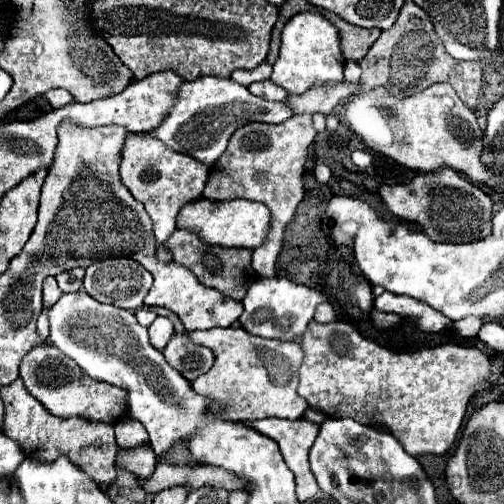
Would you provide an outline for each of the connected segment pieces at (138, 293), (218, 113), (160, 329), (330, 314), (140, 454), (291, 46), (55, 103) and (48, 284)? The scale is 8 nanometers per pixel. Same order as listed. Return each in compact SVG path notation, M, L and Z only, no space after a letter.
M128 257L96 261L86 269L86 275L84 275L84 291L90 297L98 299L100 303L112 303L130 311L136 311L142 307L150 287L152 287L152 275L142 265L138 265L138 261Z
M206 75L206 77L198 77L194 81L184 81L176 95L174 107L164 117L160 127L154 131L146 131L142 135L160 139L164 145L172 145L174 151L186 153L206 165L212 165L224 153L230 135L238 127L242 127L250 121L282 123L290 115L294 115L294 111L286 103L274 103L274 101L256 97L256 95L248 93L248 89L244 85L238 85L232 79Z
M156 317L156 321L148 327L148 333L150 333L150 343L162 351L170 341L170 337L174 335L174 325L168 317Z
M322 303L322 305L318 305L314 319L320 321L320 323L330 323L330 321L334 321L334 319L336 319L336 315L334 315L334 307L332 307L330 303Z
M136 447L136 449L122 449L116 457L116 465L132 471L140 479L148 479L156 465L154 465L154 451L150 447Z
M302 11L294 15L282 31L282 47L280 47L280 55L274 63L274 71L270 79L282 89L286 89L290 95L298 95L318 85L342 83L344 63L346 61L340 53L338 29L320 13Z
M52 89L46 93L46 99L52 103L52 107L64 107L64 105L70 105L74 101L74 97L66 91L66 89Z
M46 277L46 281L44 281L44 305L52 307L60 299L60 295L62 295L62 291L56 283L56 277Z

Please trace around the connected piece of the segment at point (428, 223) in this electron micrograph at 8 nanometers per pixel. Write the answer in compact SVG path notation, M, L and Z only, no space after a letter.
M452 169L416 175L406 185L382 185L380 197L392 215L418 223L438 243L472 243L492 233L492 199Z

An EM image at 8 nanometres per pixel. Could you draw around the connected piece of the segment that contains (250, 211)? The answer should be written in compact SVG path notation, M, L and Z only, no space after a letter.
M198 199L190 205L186 205L178 215L178 227L190 229L202 239L206 239L212 245L224 245L224 247L246 247L256 249L264 245L268 231L270 231L272 213L266 205L246 201L246 199L234 199L224 203L212 203L208 199Z

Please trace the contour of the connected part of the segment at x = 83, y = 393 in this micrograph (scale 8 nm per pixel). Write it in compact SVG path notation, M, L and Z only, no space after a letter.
M40 345L28 351L20 363L20 377L30 395L34 395L56 417L84 417L88 421L118 423L128 413L126 391L82 373L82 369L62 355L54 345Z

